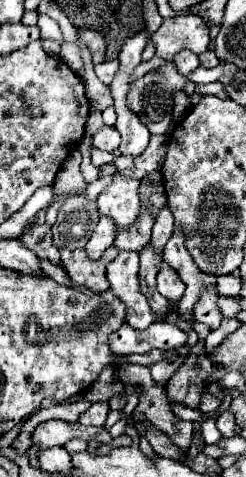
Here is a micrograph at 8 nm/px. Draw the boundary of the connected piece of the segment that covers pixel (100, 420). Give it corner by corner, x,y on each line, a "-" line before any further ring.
92,403
90,409
80,415
78,421
80,421
82,425
104,425
108,411
110,411
108,403

